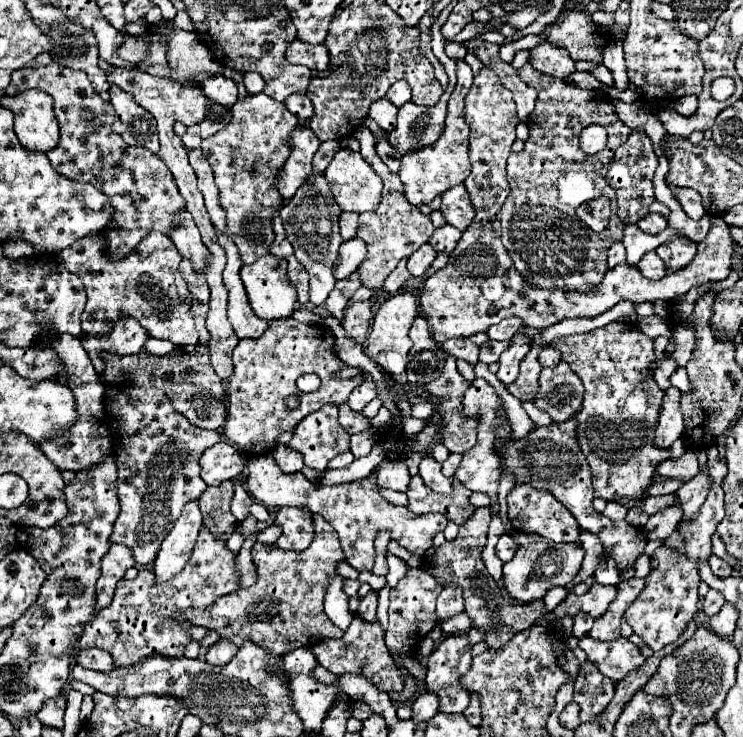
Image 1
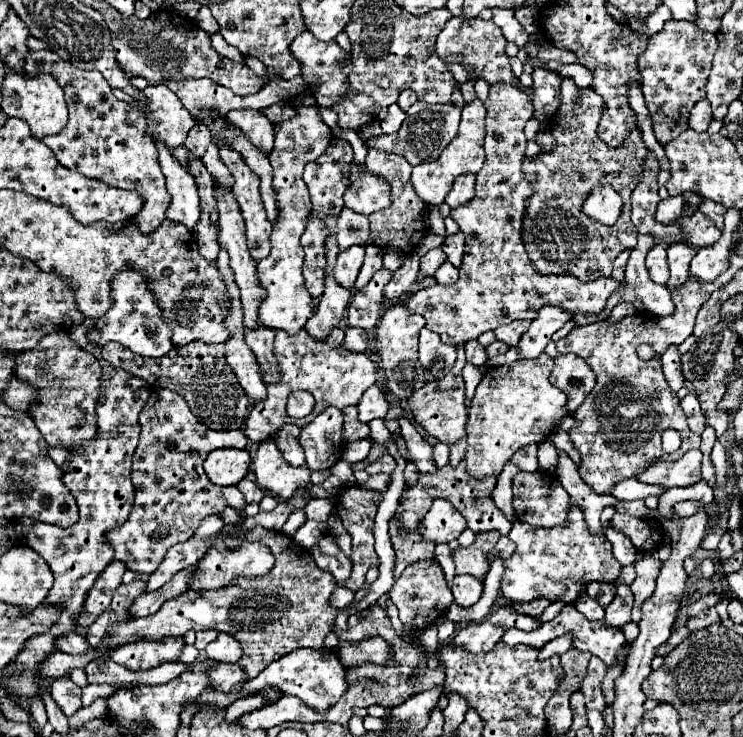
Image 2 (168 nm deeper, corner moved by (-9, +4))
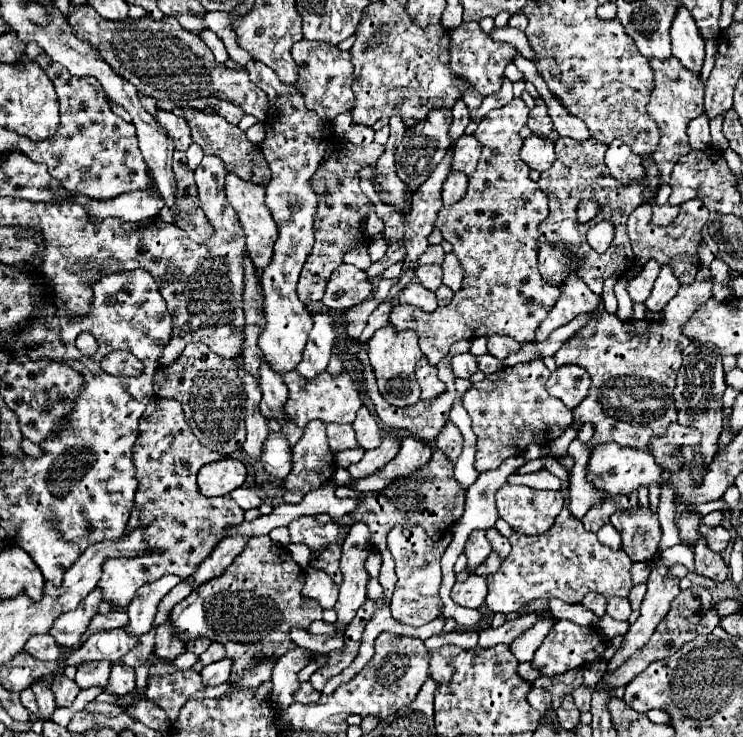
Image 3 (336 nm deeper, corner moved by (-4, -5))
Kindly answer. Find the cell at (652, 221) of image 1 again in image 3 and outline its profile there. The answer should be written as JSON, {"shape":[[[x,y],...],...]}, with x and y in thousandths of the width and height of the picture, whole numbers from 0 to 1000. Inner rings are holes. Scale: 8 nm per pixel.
{"shape":[[[880,278],[878,281],[880,286],[880,294],[878,294],[878,303],[880,305],[902,305],[910,294],[913,294],[913,281],[904,281],[904,278]]]}

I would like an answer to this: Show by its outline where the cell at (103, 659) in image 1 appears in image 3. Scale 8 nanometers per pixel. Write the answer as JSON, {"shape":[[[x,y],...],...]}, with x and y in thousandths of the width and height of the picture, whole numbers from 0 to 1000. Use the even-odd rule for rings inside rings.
{"shape":[[[46,862],[35,872],[35,886],[46,889],[54,897],[78,897],[86,891],[83,878],[67,862]]]}

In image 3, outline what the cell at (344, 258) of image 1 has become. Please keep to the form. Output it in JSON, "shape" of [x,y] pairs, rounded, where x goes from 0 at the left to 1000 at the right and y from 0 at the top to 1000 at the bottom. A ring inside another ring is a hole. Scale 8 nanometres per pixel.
{"shape":[[[460,357],[444,376],[433,411],[447,422],[463,422],[495,406],[498,398],[501,387],[493,370],[476,360]]]}

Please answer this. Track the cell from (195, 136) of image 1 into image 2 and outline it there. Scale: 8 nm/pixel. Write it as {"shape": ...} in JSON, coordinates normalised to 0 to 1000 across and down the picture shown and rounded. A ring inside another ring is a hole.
{"shape":[[[262,168],[262,171],[257,174],[252,190],[249,190],[249,201],[252,201],[254,206],[260,206],[265,214],[271,214],[273,206],[276,206],[276,201],[281,198],[281,193],[284,193],[284,179],[279,176],[279,171]]]}

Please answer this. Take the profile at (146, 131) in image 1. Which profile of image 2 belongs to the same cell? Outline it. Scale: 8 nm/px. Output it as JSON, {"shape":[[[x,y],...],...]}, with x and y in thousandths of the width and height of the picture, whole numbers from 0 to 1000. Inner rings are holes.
{"shape":[[[201,117],[192,128],[203,136],[201,141],[201,185],[206,190],[219,190],[233,204],[244,198],[252,187],[252,179],[262,171],[262,160],[249,149],[244,136],[236,128],[217,128],[217,119],[225,117]]]}

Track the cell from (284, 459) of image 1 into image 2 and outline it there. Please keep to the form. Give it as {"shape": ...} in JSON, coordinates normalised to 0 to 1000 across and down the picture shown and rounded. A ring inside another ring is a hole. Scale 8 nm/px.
{"shape":[[[376,583],[376,586],[370,589],[370,594],[365,594],[365,597],[373,602],[373,608],[378,611],[381,621],[384,621],[392,632],[405,632],[405,630],[410,630],[408,608],[405,608],[405,602],[400,600],[397,592],[386,589],[384,583]]]}

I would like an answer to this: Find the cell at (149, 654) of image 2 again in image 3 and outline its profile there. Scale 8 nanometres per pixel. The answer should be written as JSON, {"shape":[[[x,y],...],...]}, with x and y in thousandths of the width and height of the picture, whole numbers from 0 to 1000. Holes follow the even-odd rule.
{"shape":[[[153,900],[148,913],[148,932],[143,932],[143,938],[153,943],[170,943],[170,940],[178,940],[180,932],[183,932],[180,905],[172,905],[167,900]]]}

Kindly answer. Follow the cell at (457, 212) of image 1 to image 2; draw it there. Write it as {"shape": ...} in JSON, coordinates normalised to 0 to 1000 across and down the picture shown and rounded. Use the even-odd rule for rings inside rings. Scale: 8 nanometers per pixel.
{"shape":[[[629,236],[629,239],[618,239],[618,242],[610,247],[610,255],[607,255],[607,261],[602,263],[599,274],[602,274],[607,282],[615,282],[615,280],[631,274],[637,266],[639,266],[639,236]]]}

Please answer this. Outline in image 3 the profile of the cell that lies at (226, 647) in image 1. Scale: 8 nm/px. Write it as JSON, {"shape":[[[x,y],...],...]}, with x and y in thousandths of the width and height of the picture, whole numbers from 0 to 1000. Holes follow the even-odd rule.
{"shape":[[[288,870],[288,872],[269,889],[269,897],[272,897],[272,902],[283,902],[283,900],[291,900],[291,897],[296,897],[296,894],[301,894],[301,891],[304,891],[301,878]]]}

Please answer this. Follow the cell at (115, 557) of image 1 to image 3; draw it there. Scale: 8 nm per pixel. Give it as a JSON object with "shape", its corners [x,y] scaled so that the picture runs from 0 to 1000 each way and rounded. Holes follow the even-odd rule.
{"shape":[[[129,796],[97,832],[89,832],[75,840],[67,862],[81,872],[81,878],[100,878],[108,872],[110,862],[118,853],[118,845],[132,832],[132,821],[137,815],[137,799]]]}

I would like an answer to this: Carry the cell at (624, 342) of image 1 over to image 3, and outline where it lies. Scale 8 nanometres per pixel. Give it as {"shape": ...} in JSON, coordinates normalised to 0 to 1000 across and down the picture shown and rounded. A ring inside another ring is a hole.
{"shape":[[[961,379],[918,387],[913,400],[894,417],[894,430],[888,436],[834,436],[829,427],[813,425],[813,411],[808,411],[805,419],[795,423],[799,438],[783,444],[773,460],[751,474],[746,482],[748,495],[781,495],[797,512],[791,539],[770,558],[775,577],[794,574],[799,579],[799,590],[789,601],[794,612],[821,598],[837,607],[872,612],[878,596],[894,590],[899,577],[910,571],[913,560],[904,531],[910,522],[910,503],[918,495],[918,476],[929,465],[918,446],[939,417],[958,403],[958,387]]]}

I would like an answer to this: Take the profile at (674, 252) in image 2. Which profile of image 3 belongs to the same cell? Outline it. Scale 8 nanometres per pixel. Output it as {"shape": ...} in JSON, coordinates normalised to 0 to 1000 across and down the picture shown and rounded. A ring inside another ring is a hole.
{"shape":[[[891,360],[891,368],[880,384],[880,392],[869,406],[869,417],[878,422],[891,422],[891,417],[913,398],[913,392],[915,392],[915,381],[907,373],[907,365],[902,360]]]}

